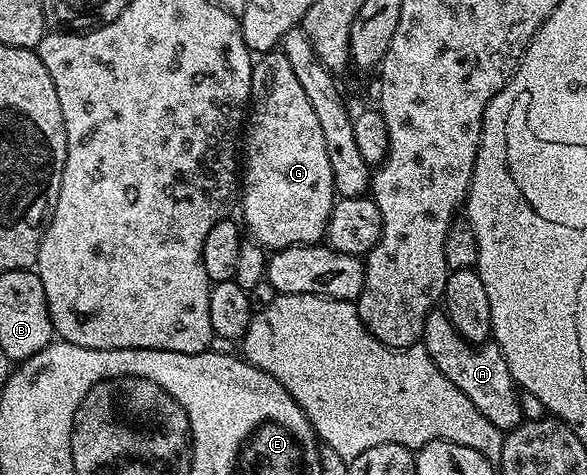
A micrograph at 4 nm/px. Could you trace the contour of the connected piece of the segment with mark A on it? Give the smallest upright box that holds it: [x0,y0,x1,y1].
[420,311,521,431]

